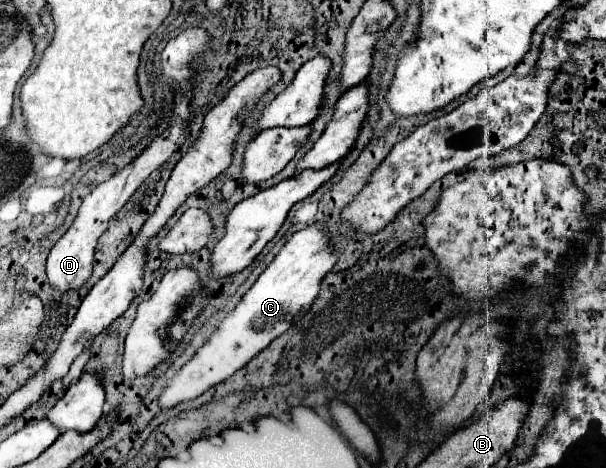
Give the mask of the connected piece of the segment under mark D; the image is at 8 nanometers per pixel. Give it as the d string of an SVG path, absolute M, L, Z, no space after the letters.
M173 116L170 122L169 129L166 130L169 137L158 137L150 143L150 147L136 157L130 165L126 165L124 169L120 169L112 179L100 183L84 201L82 207L74 219L74 223L70 225L70 229L58 239L58 243L50 249L48 255L48 263L46 263L46 275L48 275L48 283L52 289L66 293L72 289L80 289L92 275L92 265L94 265L94 247L98 243L98 237L108 229L108 221L124 207L124 203L128 201L128 197L144 183L144 179L156 171L158 167L162 167L184 143L184 139L170 139L179 138L183 127L183 121Z

